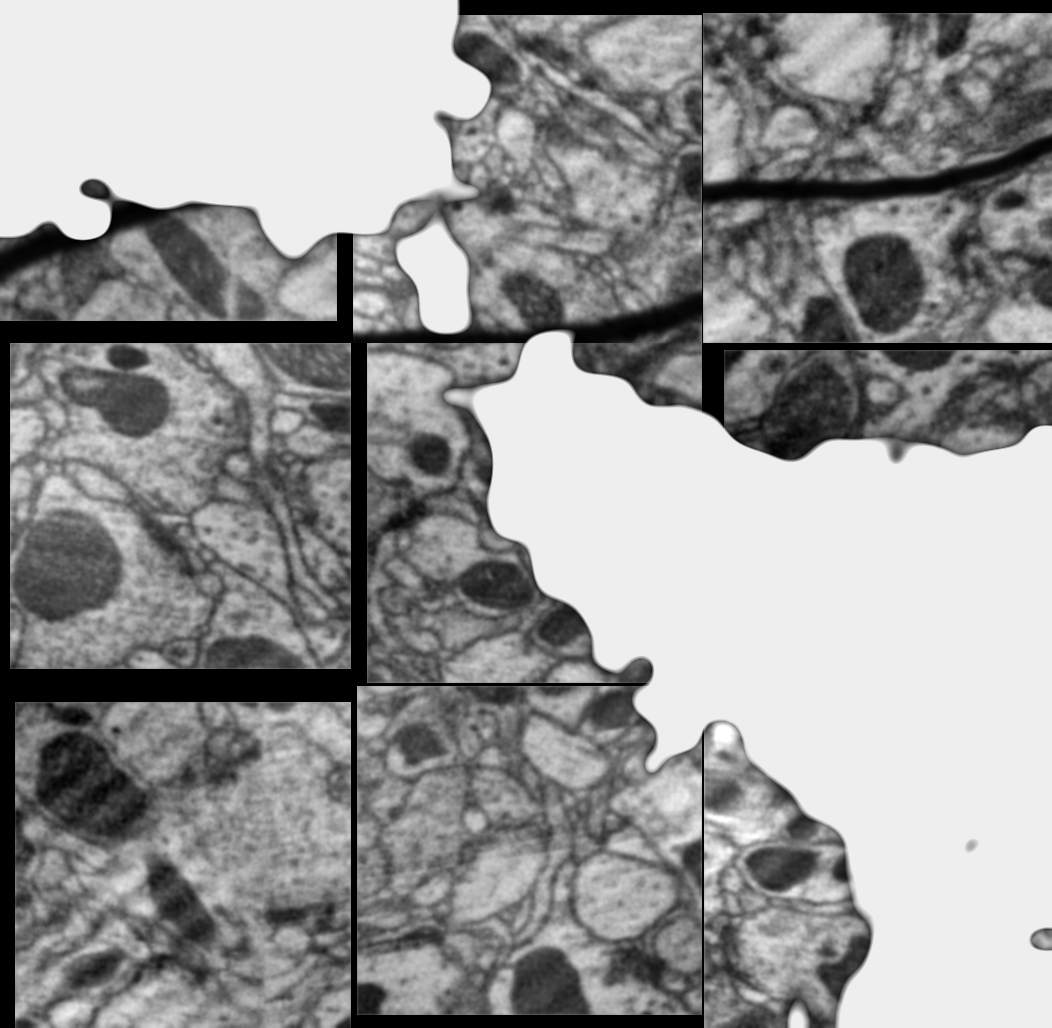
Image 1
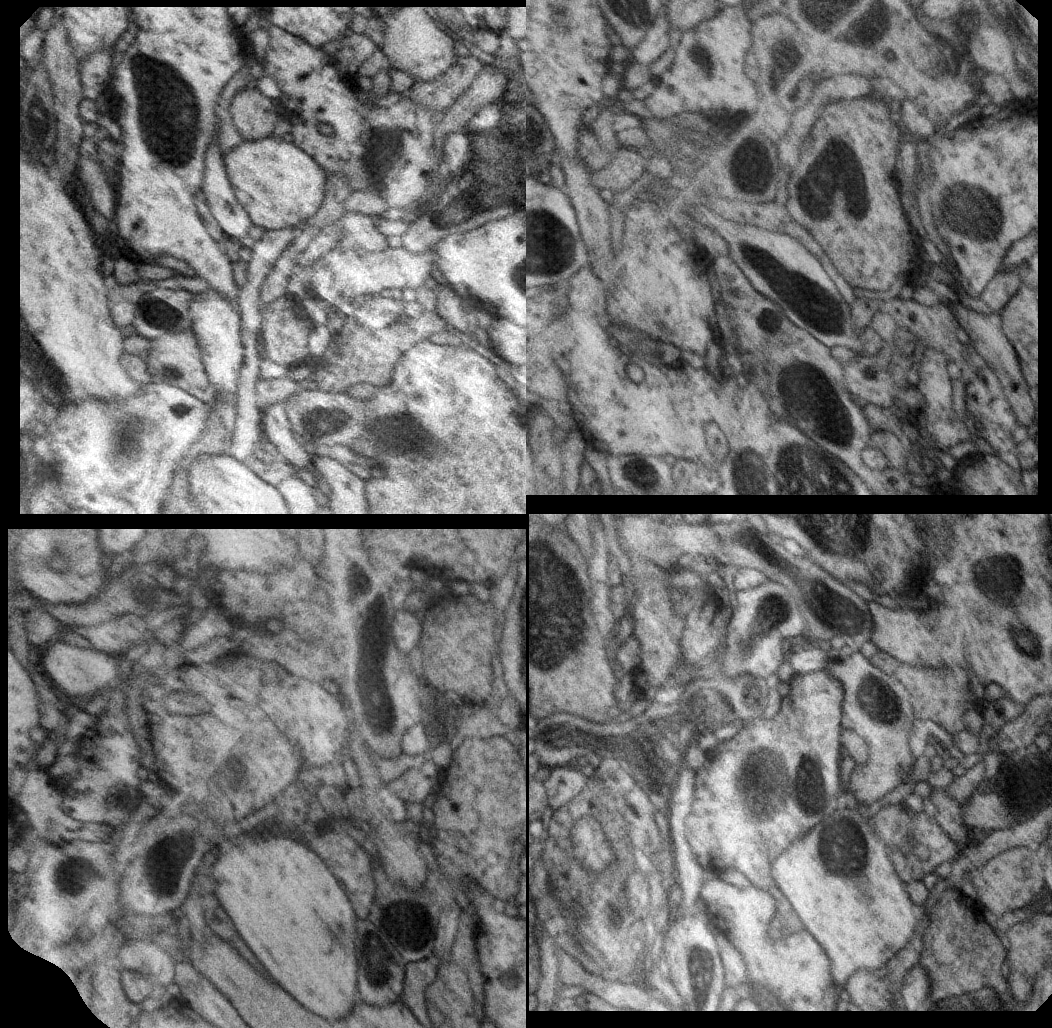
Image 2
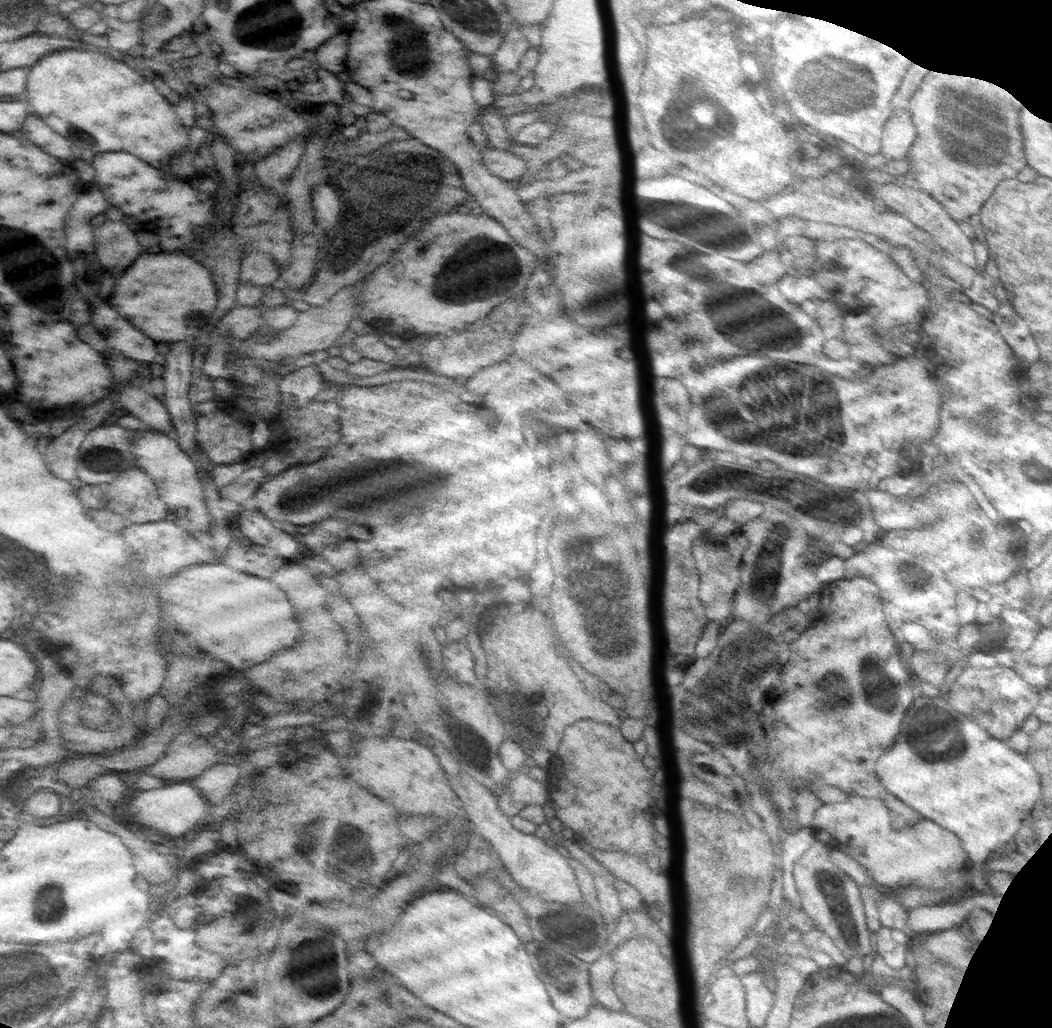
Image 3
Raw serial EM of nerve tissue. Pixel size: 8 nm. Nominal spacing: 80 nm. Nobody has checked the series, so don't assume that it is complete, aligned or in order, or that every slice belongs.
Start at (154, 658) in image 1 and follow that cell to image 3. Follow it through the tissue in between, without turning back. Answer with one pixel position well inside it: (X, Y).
(1049, 156)

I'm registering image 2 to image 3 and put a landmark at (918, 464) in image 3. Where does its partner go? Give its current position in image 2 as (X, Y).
(922, 594)

